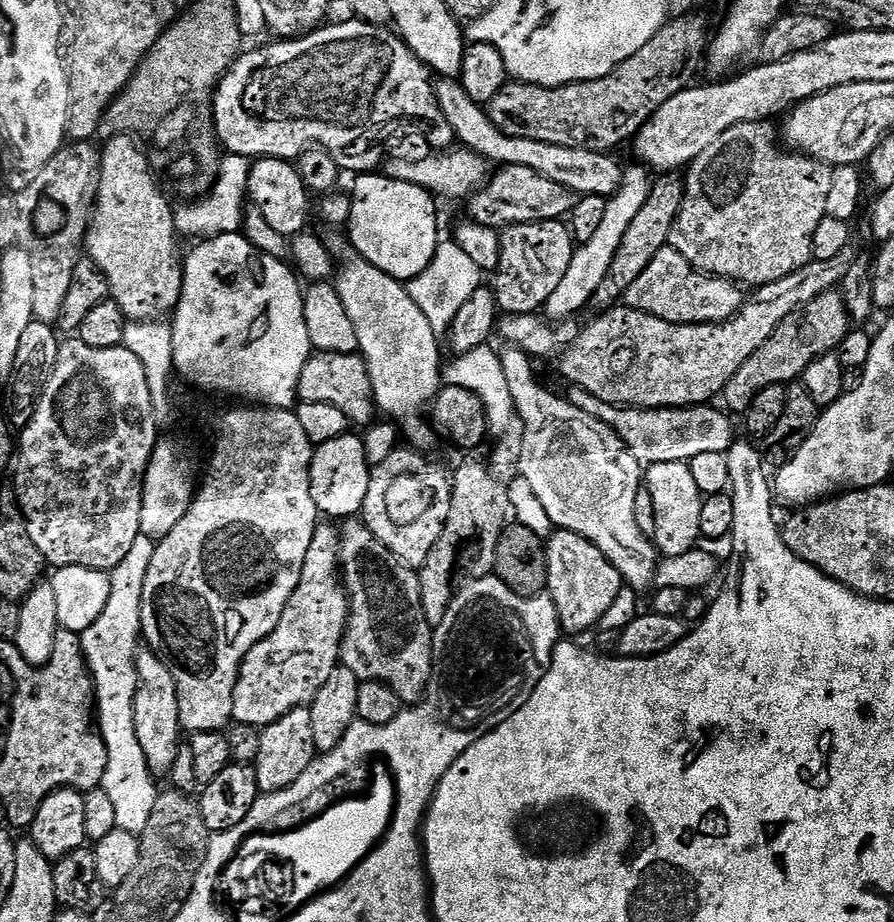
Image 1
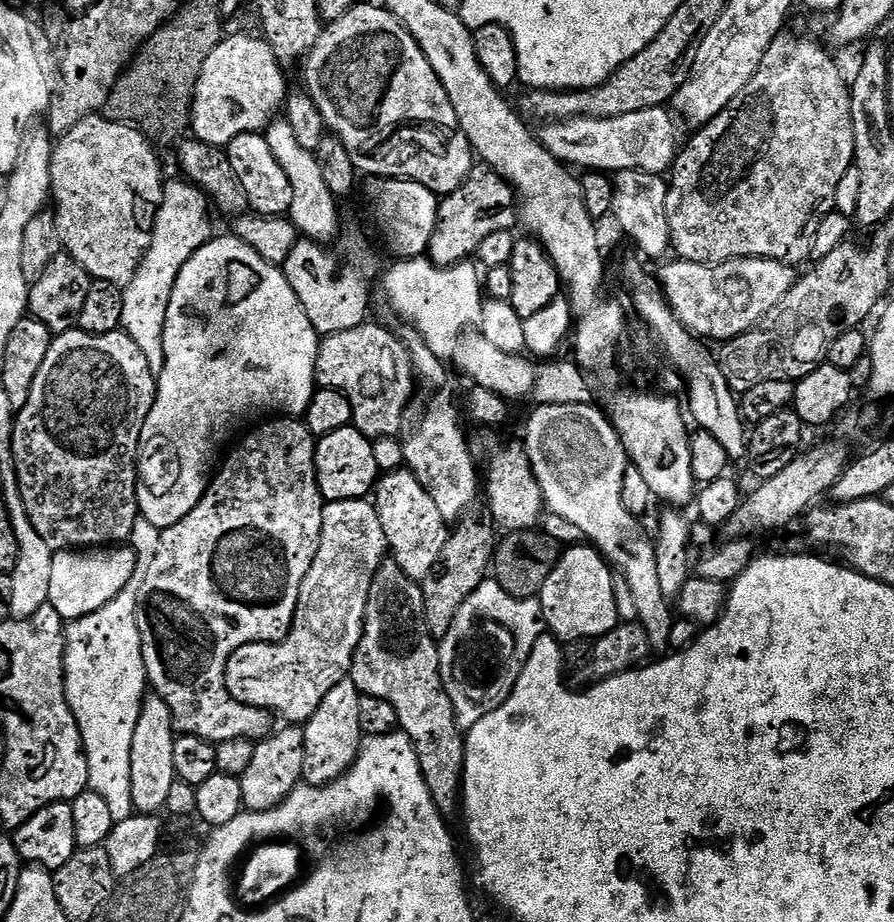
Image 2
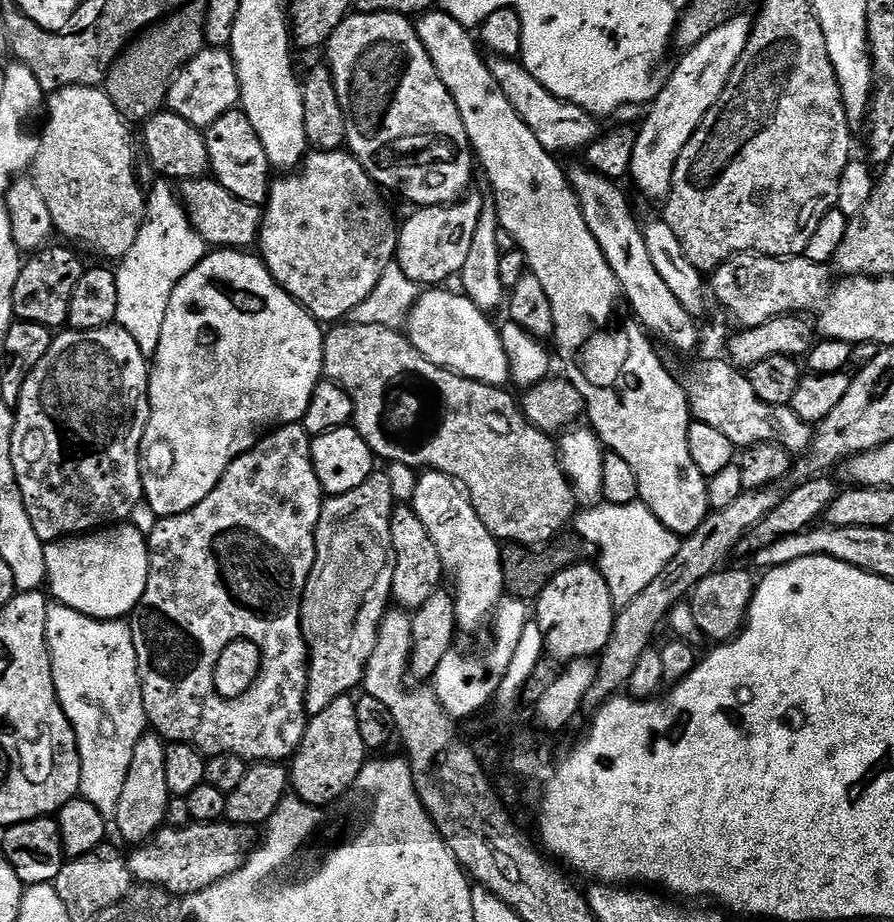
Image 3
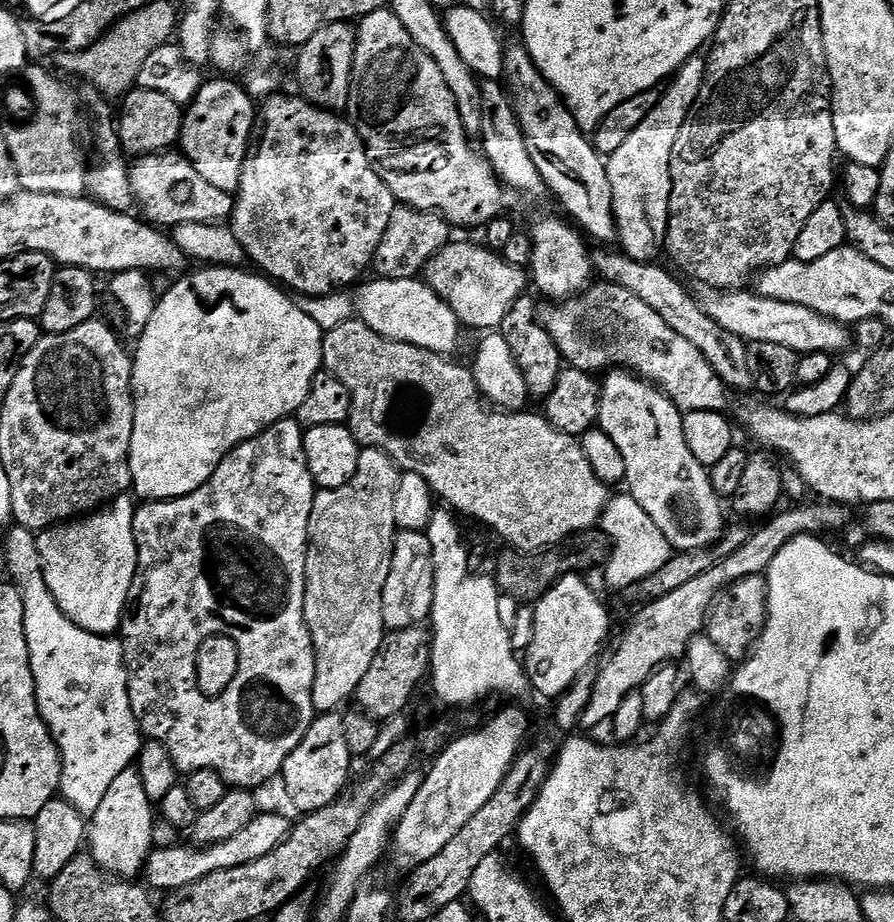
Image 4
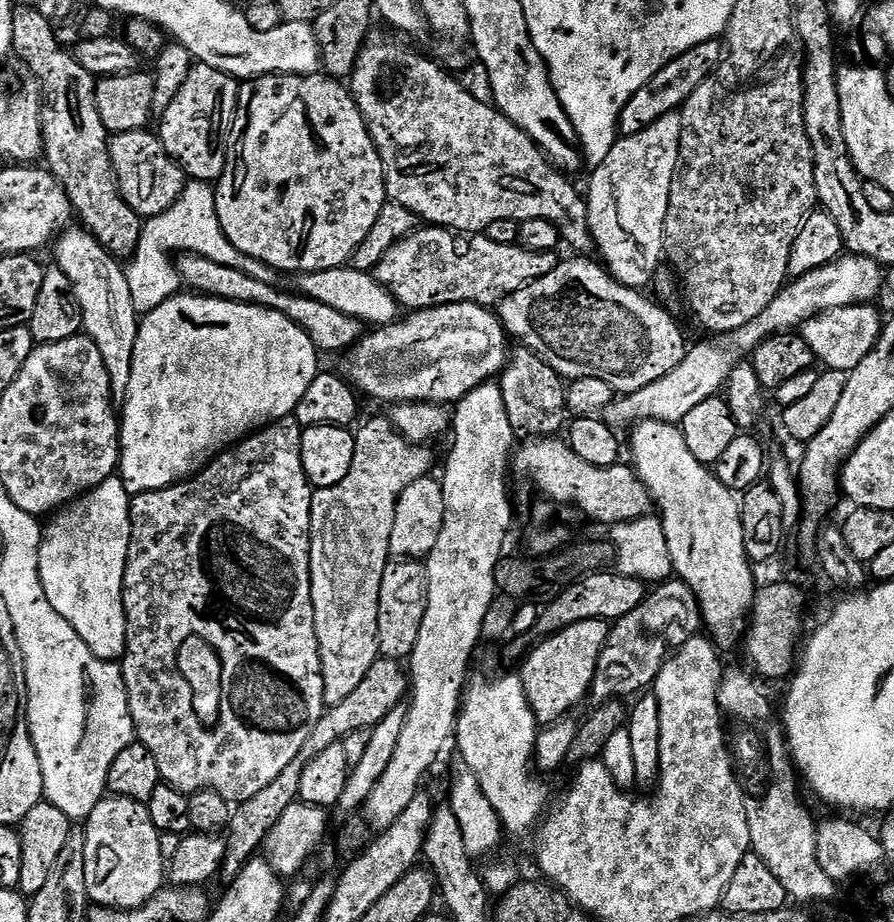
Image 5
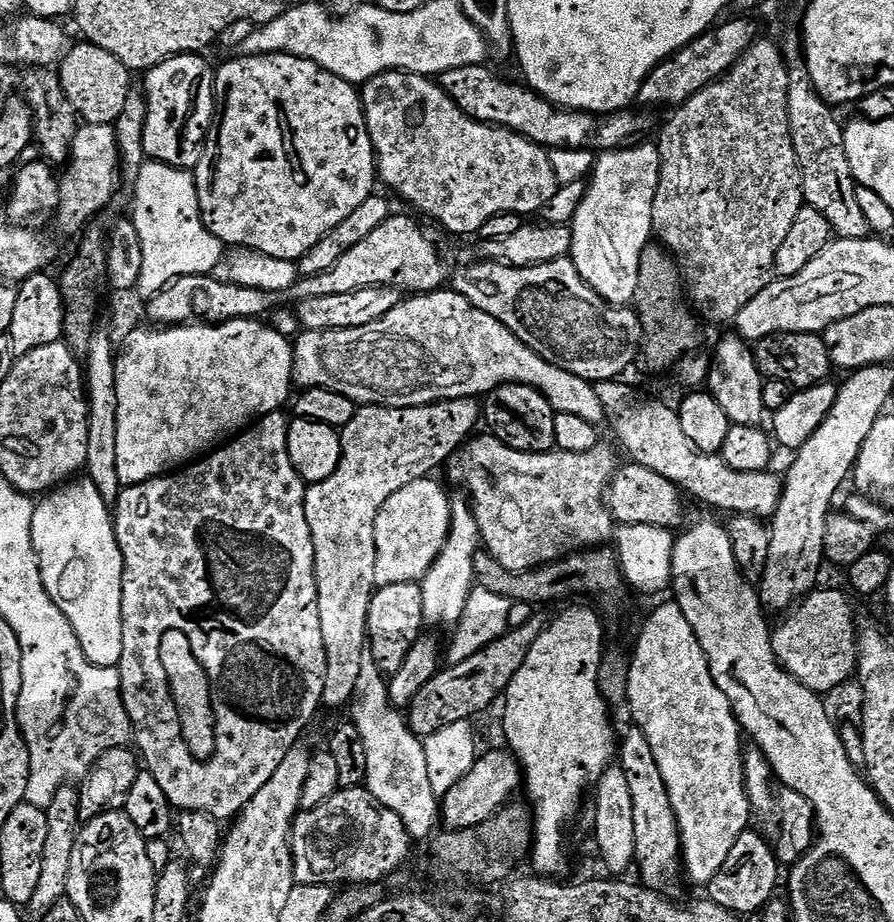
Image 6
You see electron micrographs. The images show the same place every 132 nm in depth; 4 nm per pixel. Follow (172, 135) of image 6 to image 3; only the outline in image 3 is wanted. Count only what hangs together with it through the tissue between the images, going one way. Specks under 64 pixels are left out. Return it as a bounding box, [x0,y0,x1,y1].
[206,110,270,205]

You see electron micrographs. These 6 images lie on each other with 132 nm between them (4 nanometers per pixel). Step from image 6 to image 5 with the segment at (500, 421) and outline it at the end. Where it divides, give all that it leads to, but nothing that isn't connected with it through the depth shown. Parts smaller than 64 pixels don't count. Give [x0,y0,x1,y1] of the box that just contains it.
[498,346,568,438]

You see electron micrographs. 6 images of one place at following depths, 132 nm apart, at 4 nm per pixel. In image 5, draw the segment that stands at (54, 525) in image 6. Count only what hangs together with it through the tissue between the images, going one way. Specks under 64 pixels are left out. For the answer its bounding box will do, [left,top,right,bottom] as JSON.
[40,475,132,661]

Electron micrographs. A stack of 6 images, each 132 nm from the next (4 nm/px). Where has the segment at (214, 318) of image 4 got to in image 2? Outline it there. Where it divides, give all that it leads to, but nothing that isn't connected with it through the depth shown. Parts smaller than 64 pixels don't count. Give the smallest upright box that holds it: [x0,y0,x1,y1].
[136,235,322,530]

